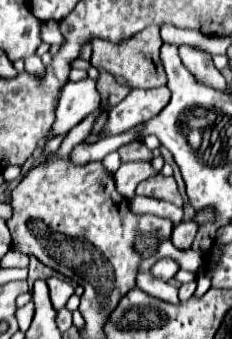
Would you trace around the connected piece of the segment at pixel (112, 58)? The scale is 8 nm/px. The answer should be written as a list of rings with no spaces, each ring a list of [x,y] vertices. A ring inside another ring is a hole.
[[[158,26],[146,28],[138,32],[138,36],[132,36],[130,40],[122,40],[122,44],[110,44],[108,40],[90,40],[90,44],[92,44],[90,64],[98,70],[96,88],[100,92],[102,106],[106,106],[106,110],[116,106],[130,92],[130,88],[148,88],[148,86],[166,84],[166,72],[158,56],[158,50],[162,46]],[[118,78],[124,78],[124,84],[118,82]]]

